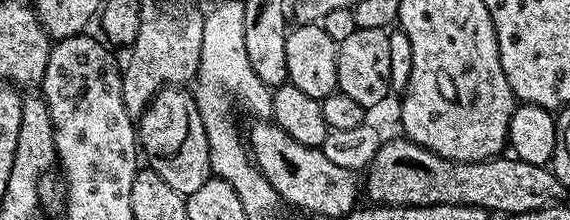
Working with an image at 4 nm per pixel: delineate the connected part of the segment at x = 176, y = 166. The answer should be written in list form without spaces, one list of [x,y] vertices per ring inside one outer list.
[[[185,86],[166,87],[148,104],[136,123],[141,154],[149,170],[160,173],[176,193],[184,197],[196,193],[204,181],[212,178],[210,145],[197,98]]]

